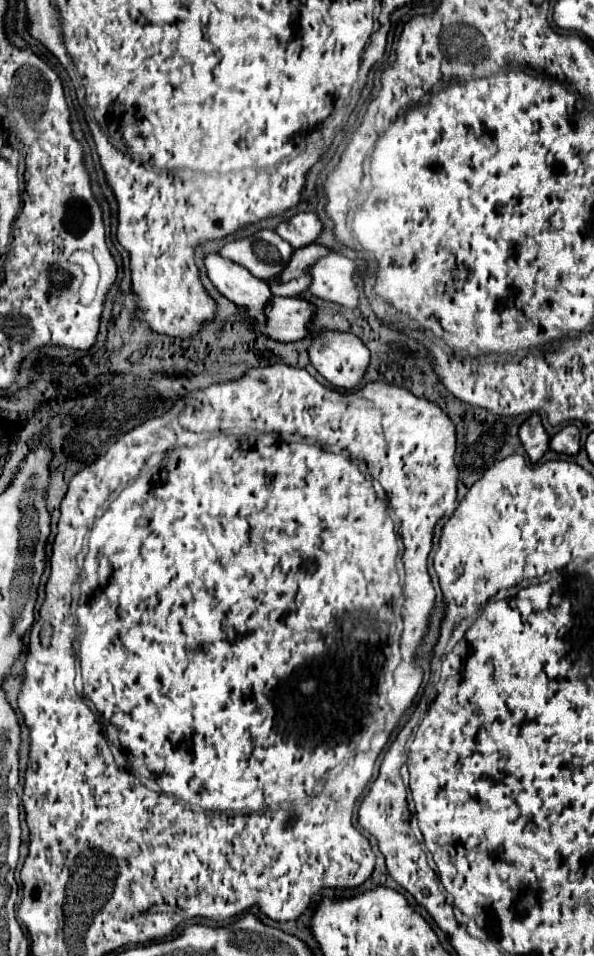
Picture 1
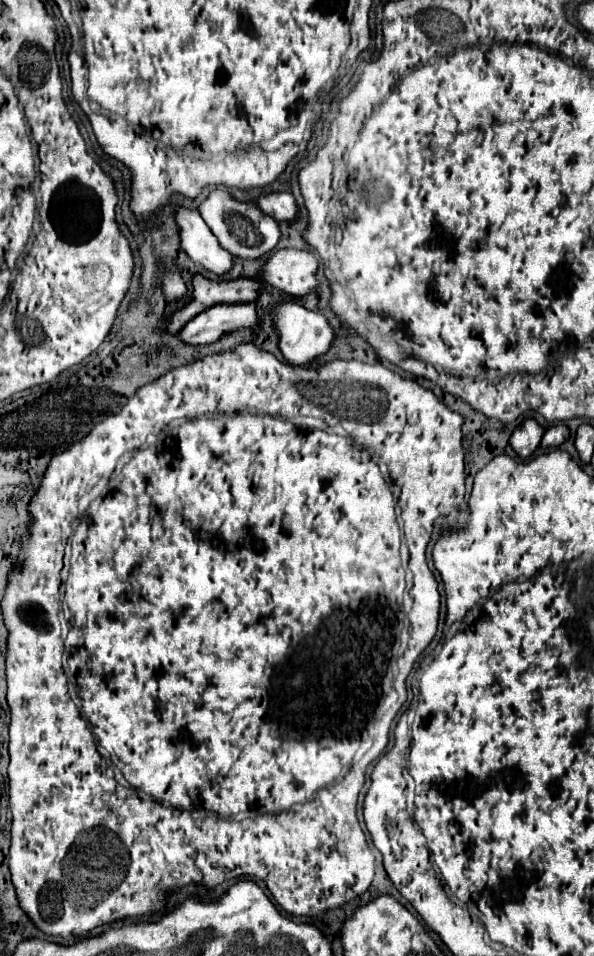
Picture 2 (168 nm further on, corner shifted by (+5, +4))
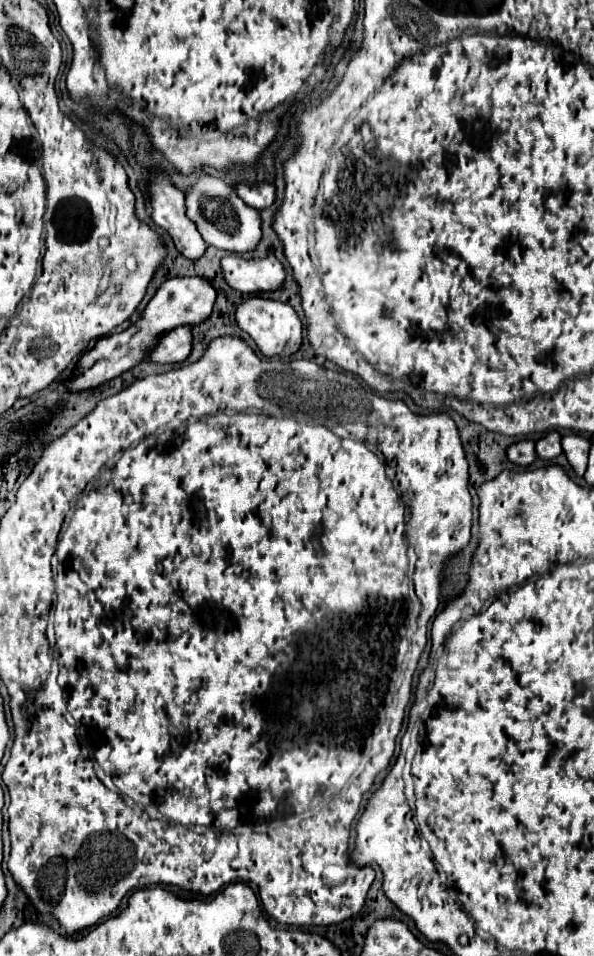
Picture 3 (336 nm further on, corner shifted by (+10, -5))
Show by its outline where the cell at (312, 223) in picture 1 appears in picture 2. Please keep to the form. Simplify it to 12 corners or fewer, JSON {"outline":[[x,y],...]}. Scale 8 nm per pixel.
{"outline":[[290,192],[258,198],[262,212],[274,220],[294,220],[296,200]]}

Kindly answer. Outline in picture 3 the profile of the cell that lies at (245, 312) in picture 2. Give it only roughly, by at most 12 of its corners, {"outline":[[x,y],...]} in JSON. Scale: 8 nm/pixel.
{"outline":[[191,327],[159,339],[147,359],[181,363],[191,353]]}

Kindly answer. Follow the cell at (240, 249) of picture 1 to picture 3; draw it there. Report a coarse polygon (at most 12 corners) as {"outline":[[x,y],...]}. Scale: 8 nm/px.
{"outline":[[201,177],[187,215],[205,243],[249,253],[261,215],[221,179]]}

